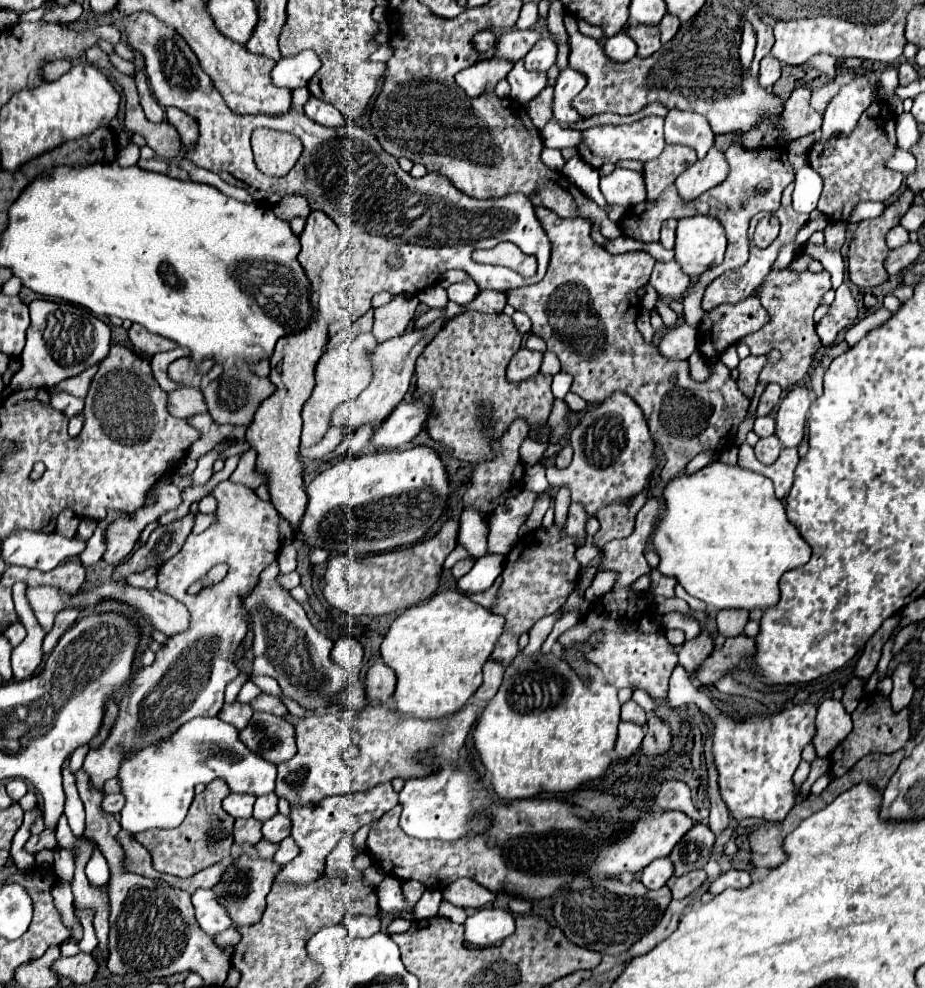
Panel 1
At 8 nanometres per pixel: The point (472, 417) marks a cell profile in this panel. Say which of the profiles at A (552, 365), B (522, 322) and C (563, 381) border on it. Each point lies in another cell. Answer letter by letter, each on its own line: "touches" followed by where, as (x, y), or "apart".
A: touches (546, 374)
B: touches (516, 326)
C: touches (551, 389)

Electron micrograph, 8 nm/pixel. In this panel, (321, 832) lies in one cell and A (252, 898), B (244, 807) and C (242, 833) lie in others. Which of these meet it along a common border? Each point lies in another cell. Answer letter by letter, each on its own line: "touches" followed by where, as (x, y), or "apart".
A: touches (278, 873)
B: apart
C: apart

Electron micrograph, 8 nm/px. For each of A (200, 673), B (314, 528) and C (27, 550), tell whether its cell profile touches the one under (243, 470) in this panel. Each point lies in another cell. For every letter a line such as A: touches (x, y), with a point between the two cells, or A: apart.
A: touches (241, 483)
B: apart
C: apart

